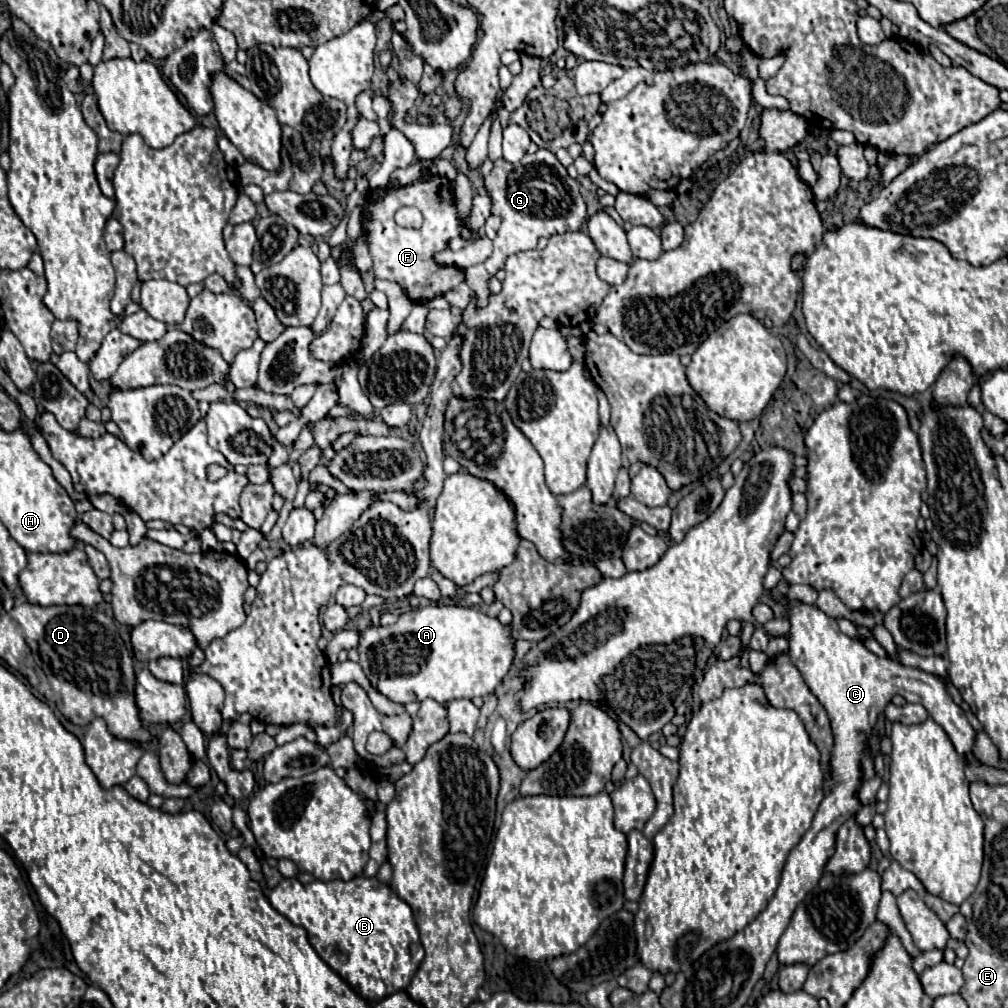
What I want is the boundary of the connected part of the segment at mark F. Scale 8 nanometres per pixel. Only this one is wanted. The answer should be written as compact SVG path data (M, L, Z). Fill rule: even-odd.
M422 176L420 182L402 186L398 190L374 190L368 196L368 212L366 212L366 224L364 230L368 234L368 246L370 254L374 260L374 272L378 278L384 280L394 280L402 284L406 296L414 302L426 302L434 296L442 296L456 282L464 282L464 274L456 266L440 266L434 258L434 252L440 252L446 248L448 240L458 236L458 214L456 206L452 200L450 184L446 178L440 176ZM402 206L416 206L422 216L424 224L420 230L410 230L410 228L400 228L394 222L396 210Z

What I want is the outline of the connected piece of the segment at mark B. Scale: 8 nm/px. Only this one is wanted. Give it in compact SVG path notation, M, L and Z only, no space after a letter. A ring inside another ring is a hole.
M356 876L348 882L314 880L310 884L300 884L296 878L284 878L278 886L270 890L268 902L292 924L306 928L308 940L318 956L366 1000L382 1000L398 990L406 990L424 958L424 948L420 944L410 906L400 900L392 888L384 886L376 878Z

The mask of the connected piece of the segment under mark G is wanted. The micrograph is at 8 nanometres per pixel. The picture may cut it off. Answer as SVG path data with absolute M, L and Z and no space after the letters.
M540 148L534 154L526 154L518 164L510 164L502 158L496 160L492 172L484 178L484 188L492 200L492 214L500 216L502 224L494 238L492 256L484 264L466 270L466 282L476 292L480 306L484 306L490 294L486 284L488 278L504 268L504 260L510 254L532 250L540 238L548 238L552 234L576 232L586 222L586 202L580 196L580 184L568 176L566 168L550 150Z

